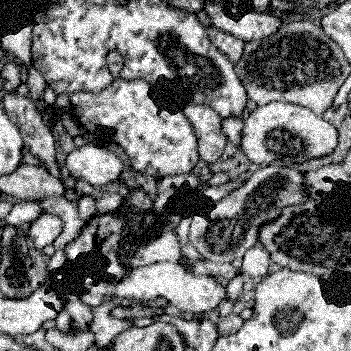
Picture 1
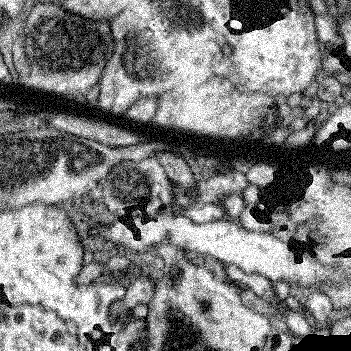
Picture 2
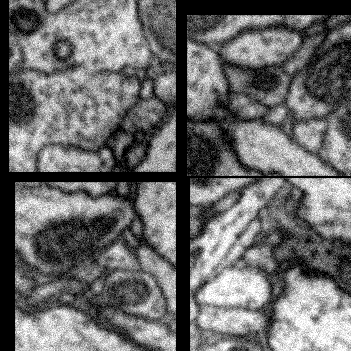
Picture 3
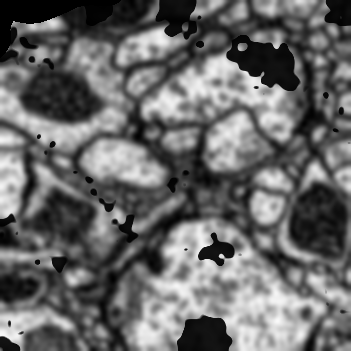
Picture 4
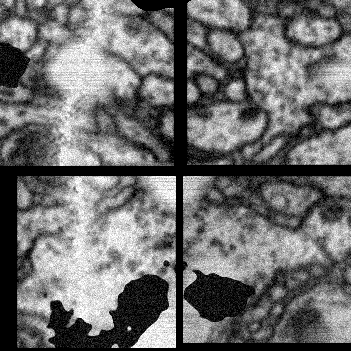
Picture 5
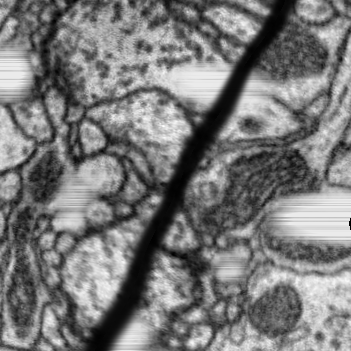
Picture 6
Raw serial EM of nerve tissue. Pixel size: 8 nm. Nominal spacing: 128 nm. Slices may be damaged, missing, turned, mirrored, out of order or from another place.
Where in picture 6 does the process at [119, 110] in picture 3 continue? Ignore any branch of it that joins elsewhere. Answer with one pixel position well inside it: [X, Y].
[150, 121]

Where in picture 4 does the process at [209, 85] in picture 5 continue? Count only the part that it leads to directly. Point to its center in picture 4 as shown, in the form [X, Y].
[151, 133]

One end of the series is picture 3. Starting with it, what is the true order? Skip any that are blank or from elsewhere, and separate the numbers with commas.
3, 2, 1, 6, 4, 5

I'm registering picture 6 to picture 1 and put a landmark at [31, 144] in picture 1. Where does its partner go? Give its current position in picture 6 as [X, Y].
[44, 153]

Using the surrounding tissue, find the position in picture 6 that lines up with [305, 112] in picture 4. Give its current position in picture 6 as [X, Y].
[70, 77]

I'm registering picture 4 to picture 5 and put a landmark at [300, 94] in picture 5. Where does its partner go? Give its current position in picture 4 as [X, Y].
[71, 124]

